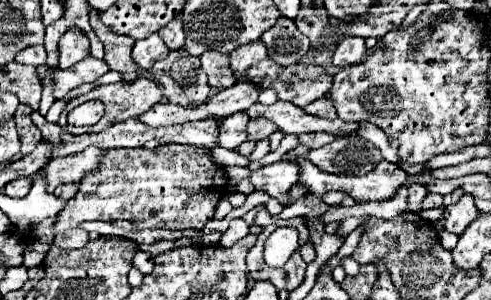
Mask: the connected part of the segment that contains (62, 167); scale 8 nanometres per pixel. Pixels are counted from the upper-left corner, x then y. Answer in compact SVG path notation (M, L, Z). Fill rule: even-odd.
M88 146L86 150L82 150L78 154L52 158L42 168L42 176L48 184L48 192L54 192L56 186L66 184L66 182L80 182L88 172L98 168L102 154L104 154L104 150L100 150L96 146Z

